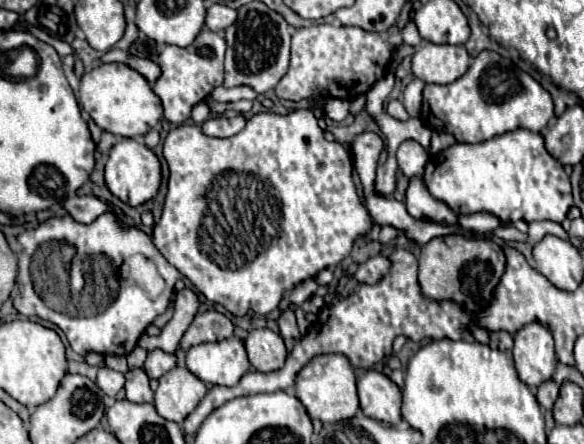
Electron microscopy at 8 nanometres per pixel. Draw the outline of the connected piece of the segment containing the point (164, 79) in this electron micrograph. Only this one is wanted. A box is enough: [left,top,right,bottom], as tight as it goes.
[152,27,226,125]

